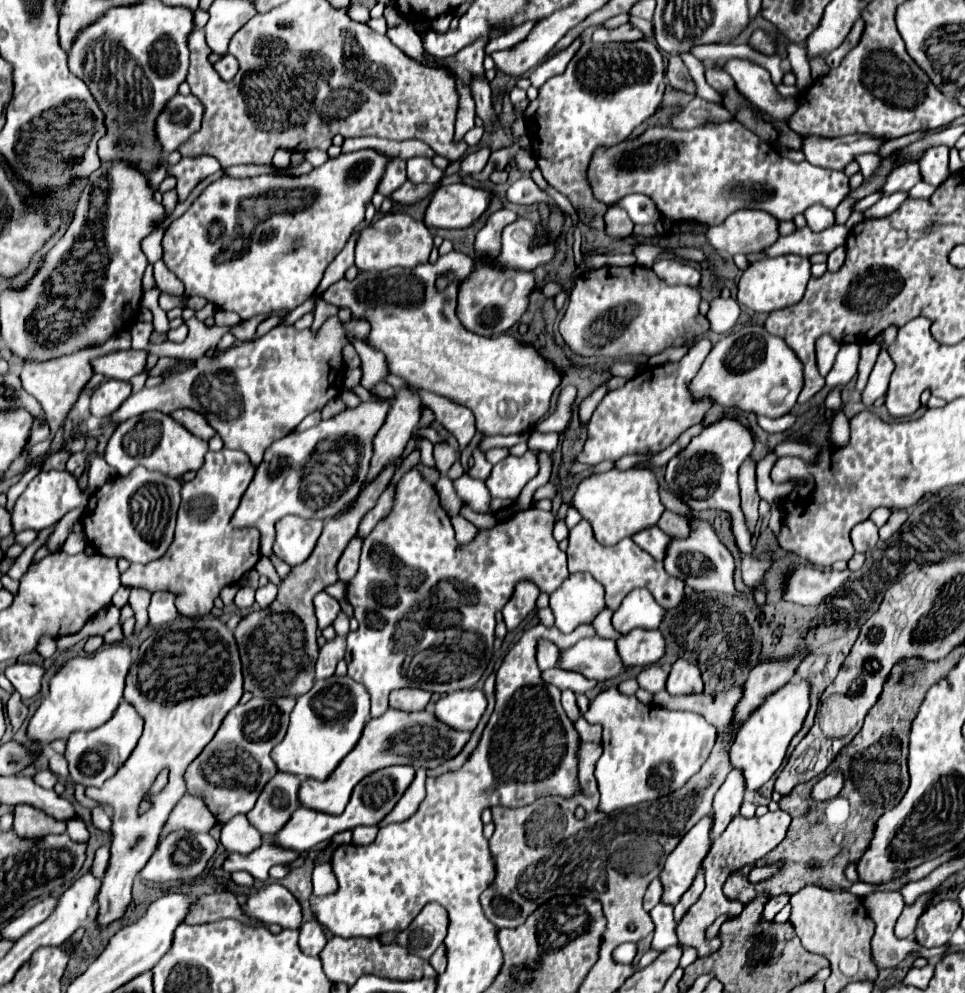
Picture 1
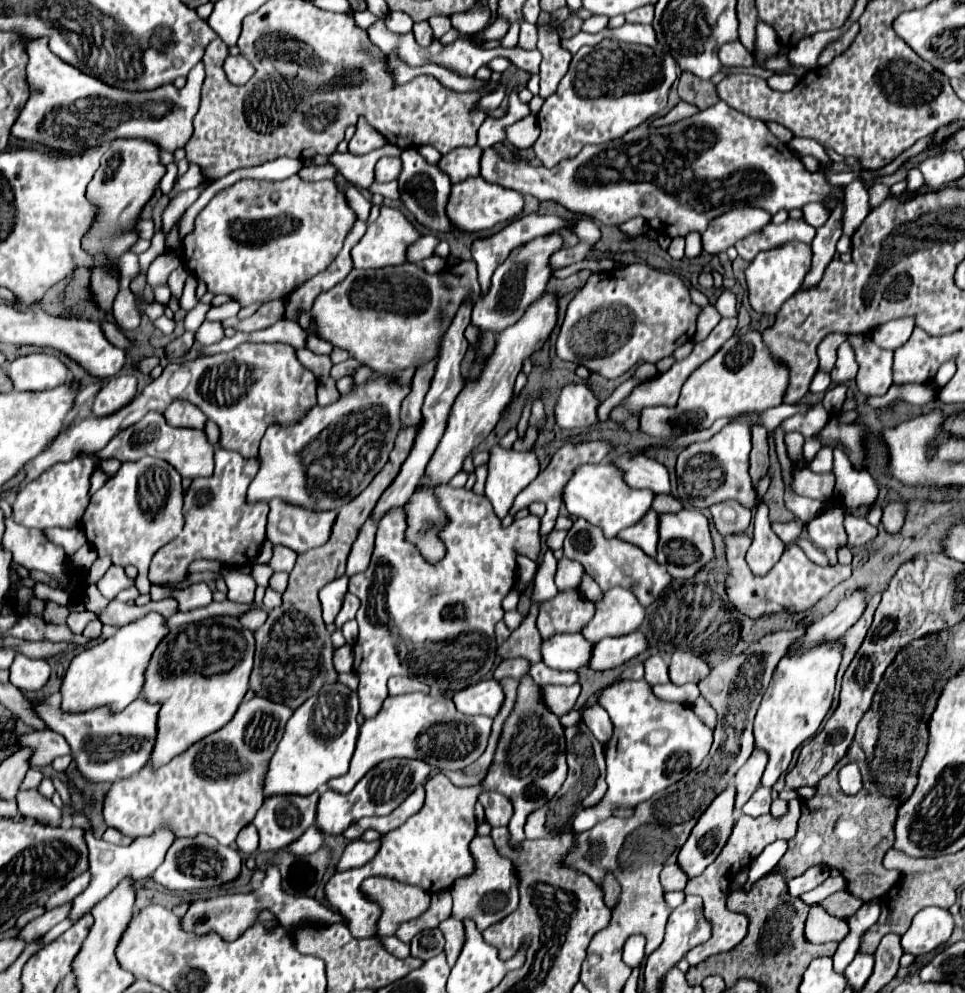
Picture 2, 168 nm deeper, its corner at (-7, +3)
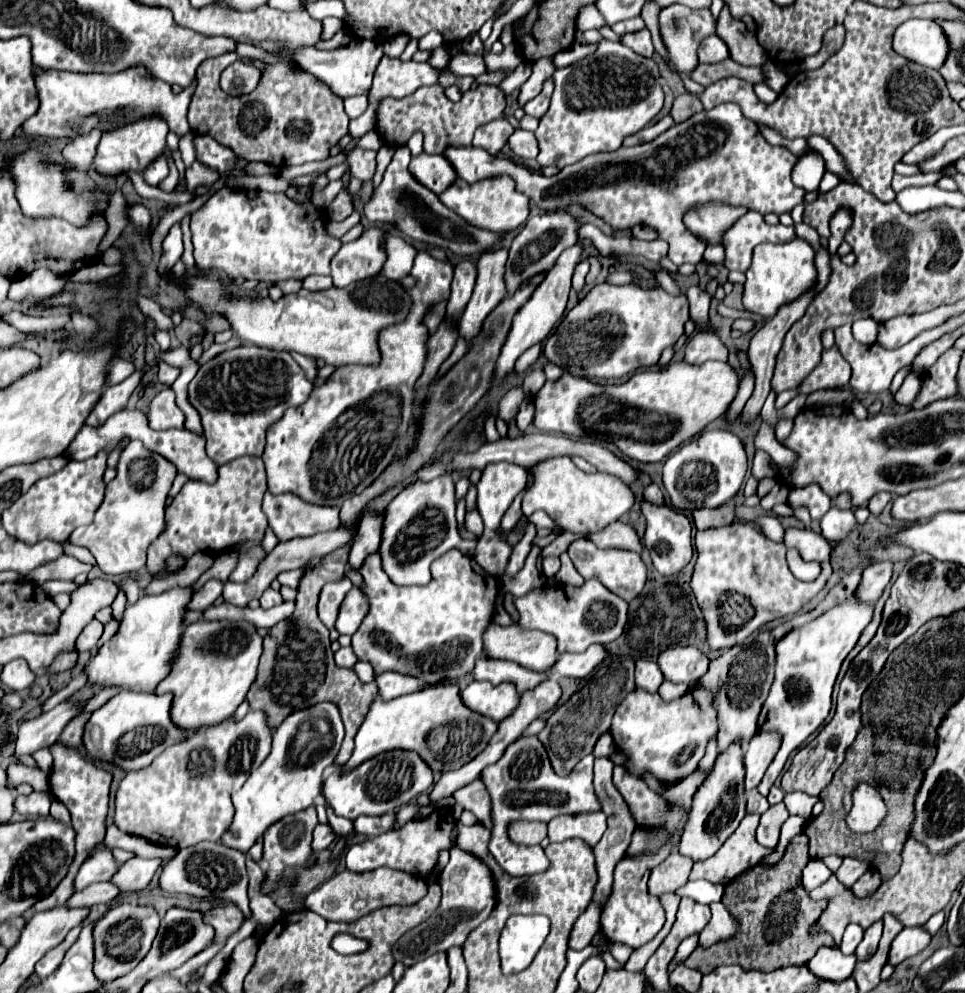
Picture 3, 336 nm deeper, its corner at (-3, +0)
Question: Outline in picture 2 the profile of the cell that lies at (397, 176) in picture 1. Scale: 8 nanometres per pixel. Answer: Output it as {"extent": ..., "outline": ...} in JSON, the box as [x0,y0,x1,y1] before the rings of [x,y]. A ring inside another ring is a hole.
{"extent":[375,157,401,183],"outline":[[[381,157],[375,165],[375,181],[377,183],[389,183],[399,177],[401,159],[399,157]]]}

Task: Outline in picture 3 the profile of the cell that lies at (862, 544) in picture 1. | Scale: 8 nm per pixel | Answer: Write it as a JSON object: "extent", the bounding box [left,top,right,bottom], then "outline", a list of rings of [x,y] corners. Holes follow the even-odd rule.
{"extent":[821,506,857,540],"outline":[[[831,506],[831,510],[821,518],[821,534],[827,540],[843,540],[855,526],[857,520],[853,512],[841,510],[837,506]]]}

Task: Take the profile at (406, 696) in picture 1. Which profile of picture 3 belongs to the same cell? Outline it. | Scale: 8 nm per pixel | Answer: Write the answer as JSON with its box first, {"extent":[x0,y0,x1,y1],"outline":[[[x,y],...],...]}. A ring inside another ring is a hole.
{"extent":[375,672,421,700],"outline":[[[383,672],[375,678],[375,682],[381,690],[383,700],[393,700],[397,696],[417,692],[421,688],[421,682],[417,678],[407,676],[407,674],[399,674],[399,672]]]}

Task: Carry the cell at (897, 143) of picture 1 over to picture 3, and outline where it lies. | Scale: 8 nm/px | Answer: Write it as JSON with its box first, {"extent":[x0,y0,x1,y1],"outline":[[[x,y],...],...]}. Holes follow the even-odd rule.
{"extent":[793,152,825,192],"outline":[[[809,152],[801,156],[797,166],[793,168],[793,184],[803,188],[805,192],[813,192],[817,190],[823,174],[825,174],[825,160],[817,152]]]}

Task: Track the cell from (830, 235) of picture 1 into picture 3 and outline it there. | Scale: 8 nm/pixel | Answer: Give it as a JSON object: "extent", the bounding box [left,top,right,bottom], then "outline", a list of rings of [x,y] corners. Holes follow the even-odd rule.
{"extent":[723,212,795,272],"outline":[[[747,212],[723,236],[723,248],[725,248],[723,266],[727,270],[745,272],[751,264],[751,252],[757,244],[761,242],[783,244],[793,238],[795,238],[793,226],[783,224],[769,226],[759,212]]]}

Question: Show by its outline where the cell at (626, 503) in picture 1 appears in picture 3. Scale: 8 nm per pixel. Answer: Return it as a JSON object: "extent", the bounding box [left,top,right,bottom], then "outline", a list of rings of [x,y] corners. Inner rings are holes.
{"extent":[523,456,635,532],"outline":[[[569,456],[543,460],[531,466],[529,474],[533,476],[533,482],[523,496],[523,514],[529,518],[533,512],[543,510],[563,530],[597,532],[627,514],[635,502],[631,490],[619,478],[601,472],[585,474],[571,462]]]}

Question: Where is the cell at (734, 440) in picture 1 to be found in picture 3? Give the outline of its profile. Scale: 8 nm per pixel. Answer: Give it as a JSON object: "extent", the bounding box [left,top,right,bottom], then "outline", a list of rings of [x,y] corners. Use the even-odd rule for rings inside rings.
{"extent":[661,430,747,510],"outline":[[[703,430],[695,440],[667,456],[661,478],[677,510],[717,508],[737,494],[747,472],[747,454],[741,440],[727,430]]]}

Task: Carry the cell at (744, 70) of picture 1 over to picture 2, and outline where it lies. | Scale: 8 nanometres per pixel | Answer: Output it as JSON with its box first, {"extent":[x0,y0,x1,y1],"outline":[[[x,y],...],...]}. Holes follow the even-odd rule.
{"extent":[719,41,755,67],"outline":[[[741,41],[727,43],[719,49],[719,59],[723,67],[753,67],[755,59],[753,55],[743,47]]]}

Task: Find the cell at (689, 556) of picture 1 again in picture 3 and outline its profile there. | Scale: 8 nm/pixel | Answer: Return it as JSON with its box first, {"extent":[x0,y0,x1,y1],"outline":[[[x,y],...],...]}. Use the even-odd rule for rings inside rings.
{"extent":[641,502,693,576],"outline":[[[649,502],[641,504],[641,514],[646,519],[644,541],[650,552],[651,560],[653,560],[653,566],[663,576],[677,574],[693,556],[691,522],[689,522],[689,518],[685,514],[669,508],[669,506],[653,506]]]}

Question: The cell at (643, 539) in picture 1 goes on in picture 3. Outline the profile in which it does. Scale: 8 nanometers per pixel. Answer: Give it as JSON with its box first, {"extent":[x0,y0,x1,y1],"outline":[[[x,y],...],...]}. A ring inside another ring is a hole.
{"extent":[587,522,641,552],"outline":[[[623,522],[609,524],[607,528],[603,528],[603,532],[587,534],[587,540],[597,544],[599,548],[623,548],[623,550],[641,552],[637,532],[629,524],[623,524]]]}

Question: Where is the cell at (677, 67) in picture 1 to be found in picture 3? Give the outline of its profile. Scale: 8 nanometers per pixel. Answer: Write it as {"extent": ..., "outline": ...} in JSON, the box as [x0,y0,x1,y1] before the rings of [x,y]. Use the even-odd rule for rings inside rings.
{"extent":[669,92,703,124],"outline":[[[685,92],[685,94],[681,94],[681,96],[675,98],[669,116],[673,118],[675,124],[681,124],[683,120],[689,120],[693,114],[697,114],[697,112],[701,112],[701,110],[703,110],[701,100],[699,100],[697,96]]]}

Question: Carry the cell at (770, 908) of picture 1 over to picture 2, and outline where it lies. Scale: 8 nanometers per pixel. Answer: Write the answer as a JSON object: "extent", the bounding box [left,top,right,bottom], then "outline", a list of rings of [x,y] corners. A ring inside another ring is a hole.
{"extent":[787,865,829,897],"outline":[[[819,865],[819,867],[811,867],[811,869],[807,869],[803,875],[791,879],[791,881],[787,883],[787,887],[789,887],[791,897],[799,897],[801,893],[815,889],[815,887],[817,887],[819,883],[823,883],[827,877],[829,877],[829,867]]]}

